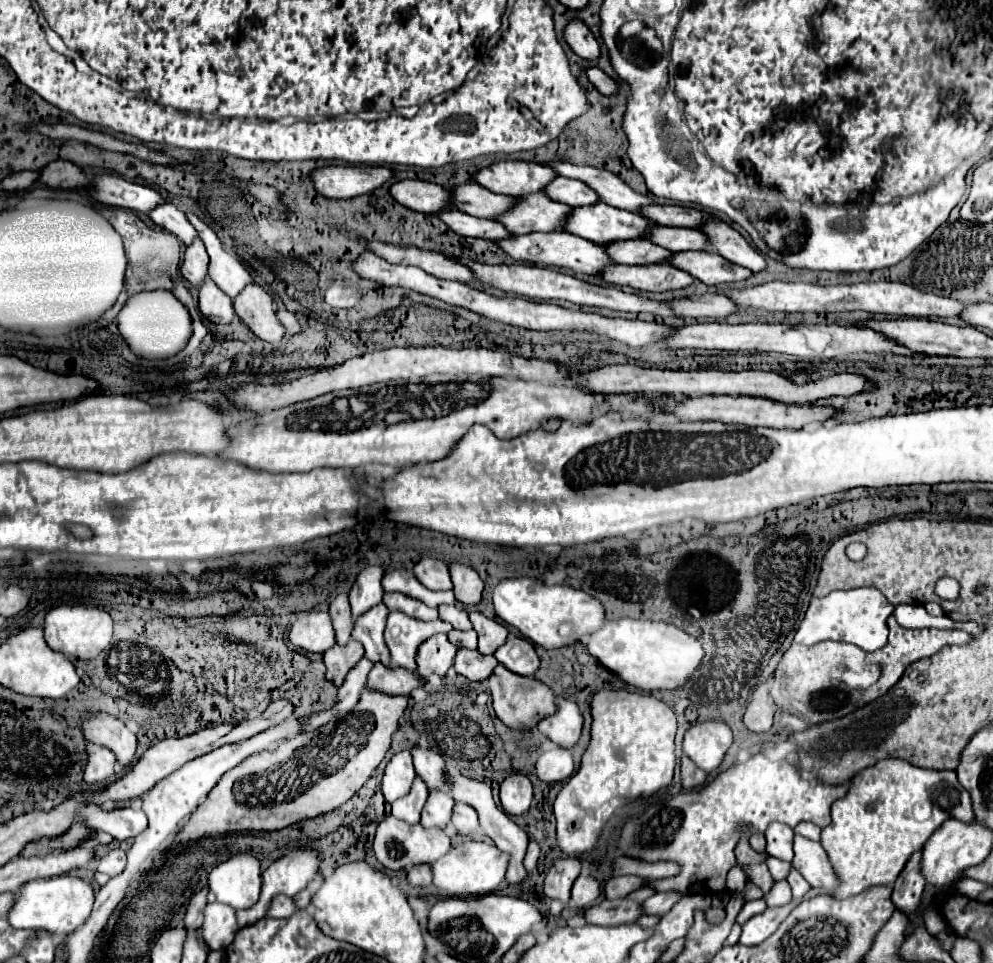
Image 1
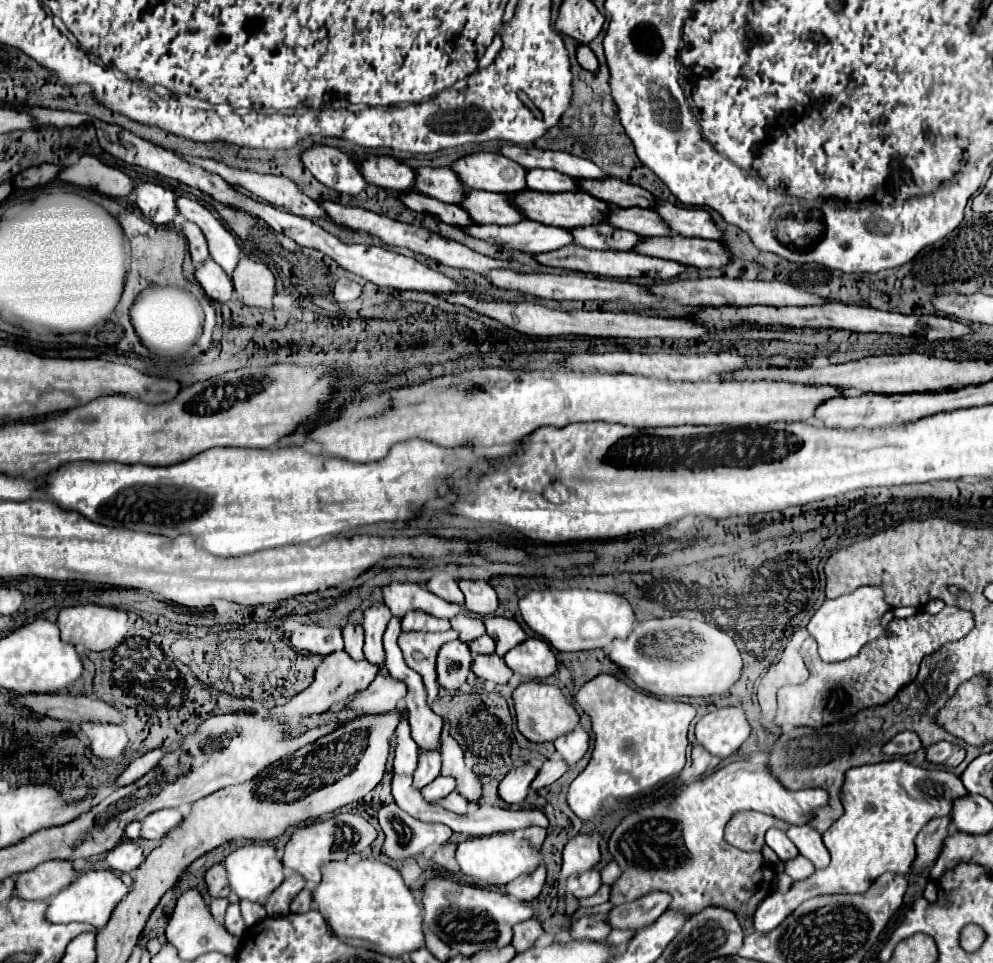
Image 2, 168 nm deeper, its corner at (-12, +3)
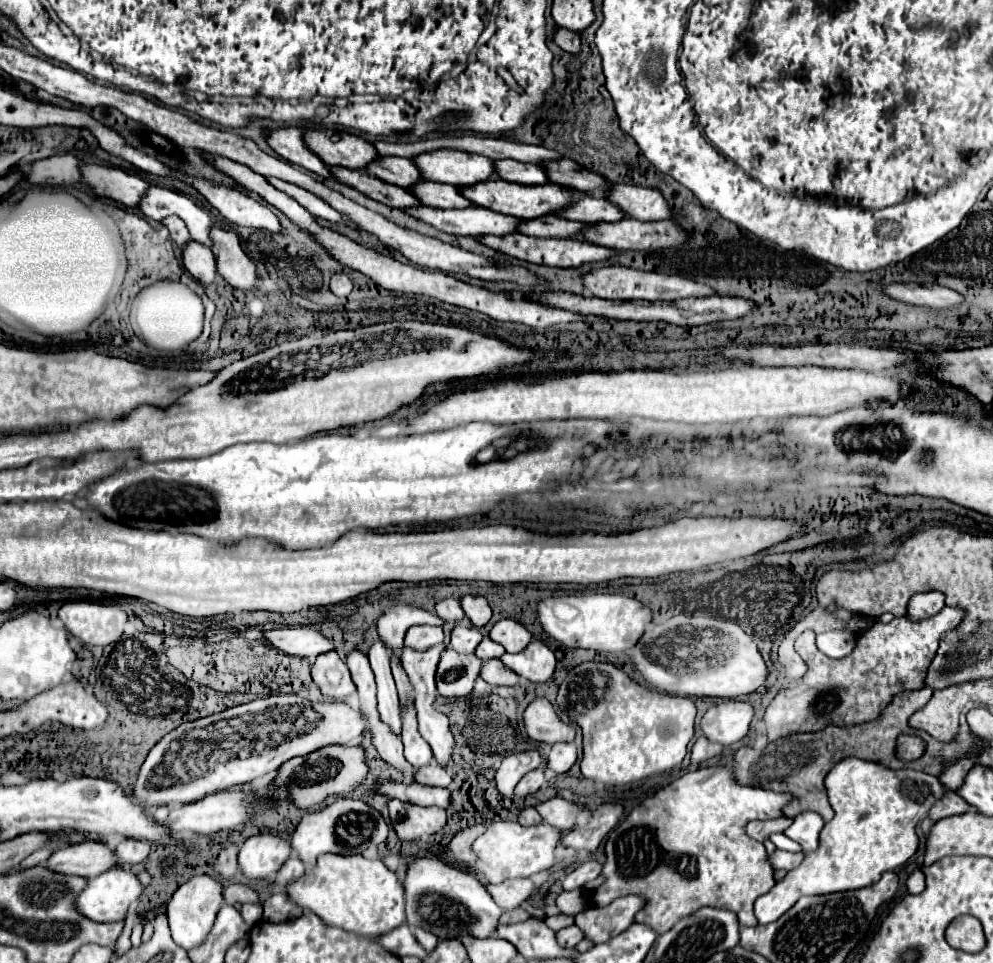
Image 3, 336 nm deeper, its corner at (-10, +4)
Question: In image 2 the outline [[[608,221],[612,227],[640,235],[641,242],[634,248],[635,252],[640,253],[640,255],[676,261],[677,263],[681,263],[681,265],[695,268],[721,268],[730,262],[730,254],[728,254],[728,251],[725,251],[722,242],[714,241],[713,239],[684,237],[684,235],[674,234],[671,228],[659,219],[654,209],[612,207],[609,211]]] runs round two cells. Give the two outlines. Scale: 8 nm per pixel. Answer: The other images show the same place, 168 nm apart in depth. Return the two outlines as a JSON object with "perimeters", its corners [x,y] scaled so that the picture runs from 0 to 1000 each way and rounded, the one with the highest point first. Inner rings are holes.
{"perimeters":[[[[616,215],[613,219],[613,233],[616,236],[635,240],[648,246],[677,244],[676,237],[660,221],[646,215]]],[[[677,243],[665,246],[645,245],[646,251],[639,255],[638,260],[645,265],[662,267],[674,271],[681,271],[686,275],[697,276],[700,278],[726,278],[735,272],[735,264],[730,261],[729,254],[725,250],[718,248],[705,248],[700,246],[689,246],[689,244]]]]}

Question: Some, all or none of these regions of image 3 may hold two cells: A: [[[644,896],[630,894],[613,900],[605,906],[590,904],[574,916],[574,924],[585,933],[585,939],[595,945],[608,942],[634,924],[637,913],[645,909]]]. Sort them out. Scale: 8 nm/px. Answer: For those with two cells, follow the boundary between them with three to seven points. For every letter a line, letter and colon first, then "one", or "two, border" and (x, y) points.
A: one

